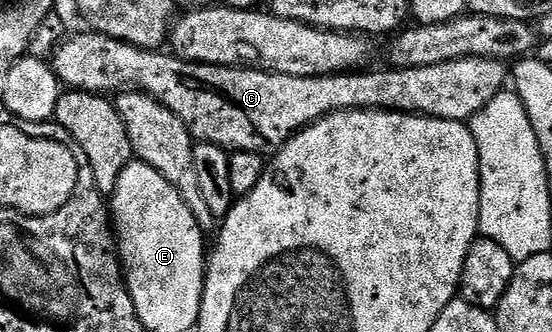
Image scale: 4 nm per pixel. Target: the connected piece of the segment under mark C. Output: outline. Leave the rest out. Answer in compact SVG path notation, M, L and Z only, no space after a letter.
M160 51L157 57L52 57L52 68L63 86L79 93L97 93L99 95L117 95L123 91L141 91L149 97L154 97L169 113L174 113L185 123L195 142L208 145L218 145L227 151L240 153L258 153L258 137L267 141L273 147L281 147L308 125L321 121L324 117L330 117L334 113L346 113L350 109L381 109L387 113L412 113L420 117L435 117L445 121L469 122L471 117L476 116L498 93L503 92L508 85L508 65L505 60L496 58L462 58L452 62L436 63L435 66L416 67L415 69L392 69L383 68L383 73L362 73L363 71L351 71L348 73L335 73L329 77L293 77L292 75L276 75L265 73L259 69L228 69L221 65L195 65L192 61L184 61L180 57L171 55L169 52Z

